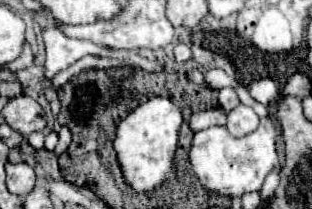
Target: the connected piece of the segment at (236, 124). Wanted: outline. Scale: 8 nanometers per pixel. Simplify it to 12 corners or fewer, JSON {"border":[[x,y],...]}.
{"border":[[239,104],[227,114],[227,130],[235,138],[255,132],[259,116]]}

